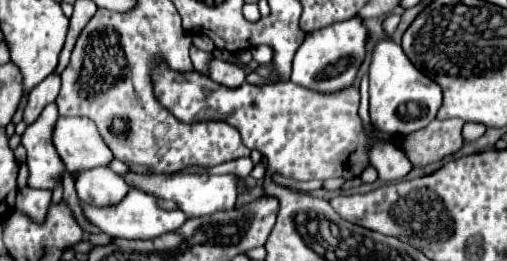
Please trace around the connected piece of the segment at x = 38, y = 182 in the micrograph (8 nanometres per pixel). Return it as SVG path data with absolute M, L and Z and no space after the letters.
M47 104L43 114L39 116L39 122L31 124L21 144L27 150L27 166L29 166L29 188L41 188L41 190L55 190L65 174L65 166L51 142L53 126L57 120L57 104Z

